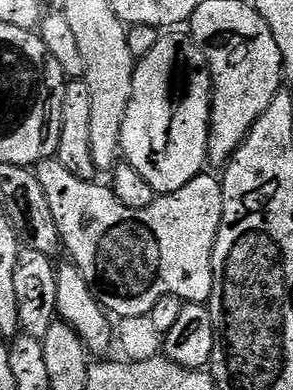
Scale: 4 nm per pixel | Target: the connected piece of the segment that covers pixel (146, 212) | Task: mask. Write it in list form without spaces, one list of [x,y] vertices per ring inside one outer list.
[[[57,159],[40,161],[38,165],[34,166],[33,170],[37,181],[41,183],[42,190],[45,191],[46,199],[49,201],[49,208],[59,232],[62,248],[65,253],[67,249],[68,255],[71,256],[68,257],[70,264],[76,265],[81,271],[85,283],[91,285],[95,297],[108,314],[114,315],[116,318],[146,317],[153,311],[153,303],[157,303],[157,299],[162,297],[180,297],[184,303],[193,305],[207,305],[210,302],[211,292],[213,291],[213,247],[217,239],[217,231],[221,227],[221,215],[223,214],[223,183],[218,176],[210,177],[210,172],[204,171],[189,183],[185,183],[185,187],[181,187],[181,191],[156,196],[155,201],[149,203],[149,207],[134,209],[133,207],[125,207],[125,203],[121,203],[121,199],[117,199],[117,195],[106,184],[99,185],[100,183],[95,181],[77,179],[77,175],[69,172]]]

